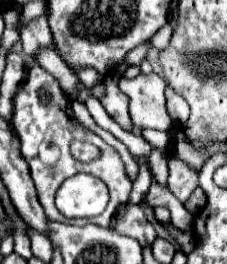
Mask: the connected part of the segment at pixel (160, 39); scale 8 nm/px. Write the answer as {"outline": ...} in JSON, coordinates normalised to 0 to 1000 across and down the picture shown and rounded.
{"outline":[[[722,95],[714,110],[696,110],[687,117],[687,133],[661,148],[661,163],[687,178],[687,186],[731,186],[740,178],[740,163],[749,163],[749,140],[758,140],[758,110],[749,110],[749,95]]]}

